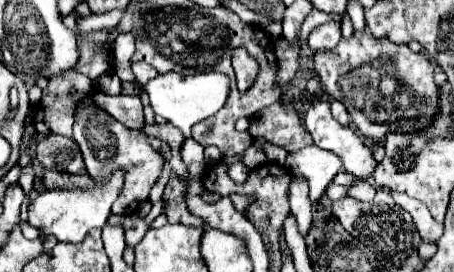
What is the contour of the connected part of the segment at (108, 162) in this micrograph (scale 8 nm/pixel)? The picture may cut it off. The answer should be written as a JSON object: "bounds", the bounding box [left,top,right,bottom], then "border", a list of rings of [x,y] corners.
{"bounds":[72,105,164,215],"border":[[[86,105],[86,107],[76,109],[76,123],[74,123],[72,139],[78,143],[84,157],[86,171],[94,181],[106,183],[110,181],[110,175],[116,169],[124,171],[124,187],[112,205],[114,215],[134,213],[132,209],[136,209],[142,201],[148,199],[150,189],[164,167],[164,159],[150,147],[144,133],[124,127],[122,123],[114,121],[114,117],[110,117],[108,113],[94,109],[94,105]]]}

